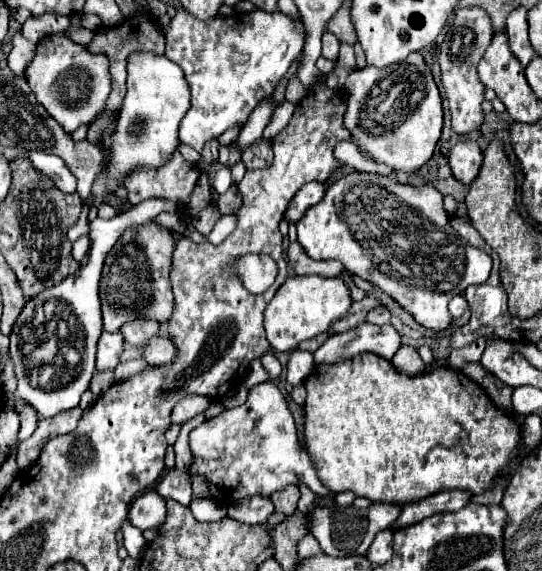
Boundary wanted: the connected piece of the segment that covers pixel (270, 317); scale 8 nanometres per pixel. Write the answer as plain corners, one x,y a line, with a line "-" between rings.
290,276
278,288
276,296
264,312
264,328
274,350
292,352
300,342
310,340
322,332
332,332
332,326
342,320
352,306
350,290
340,278
320,276

